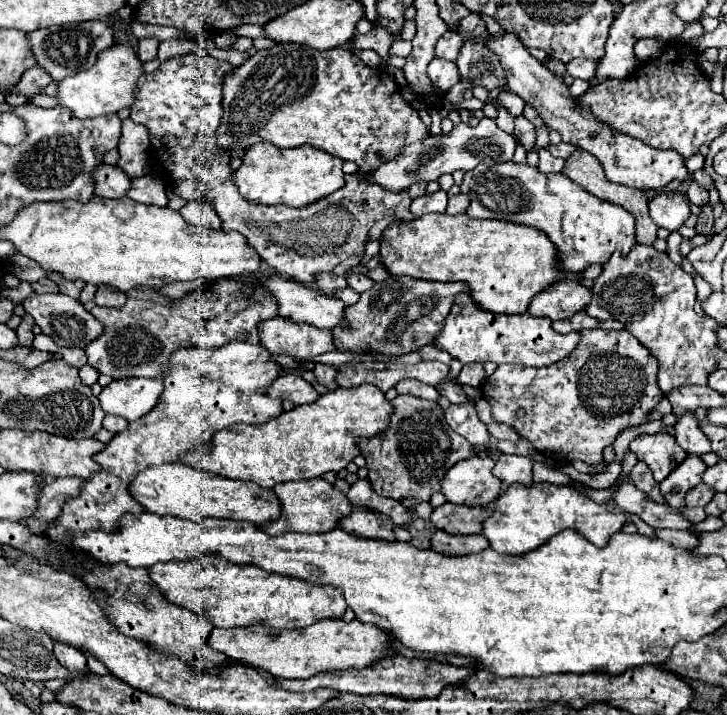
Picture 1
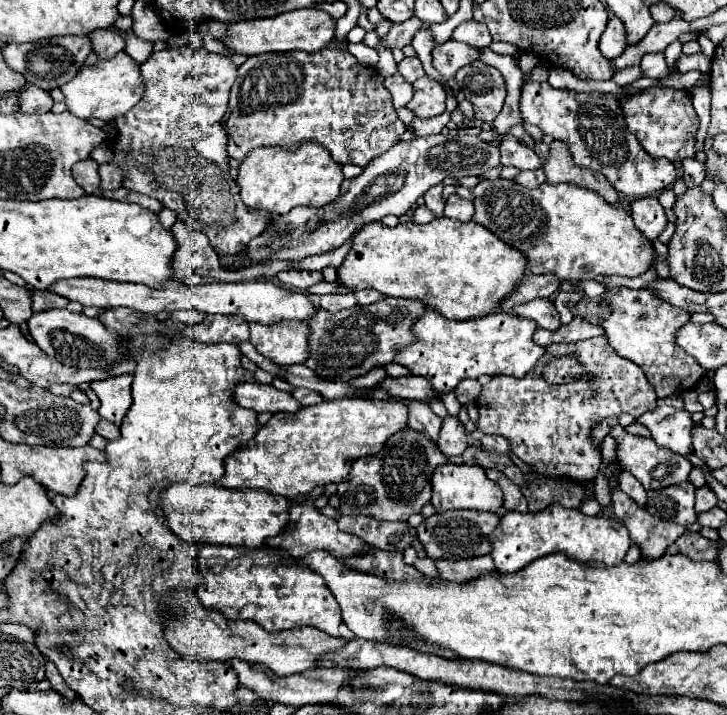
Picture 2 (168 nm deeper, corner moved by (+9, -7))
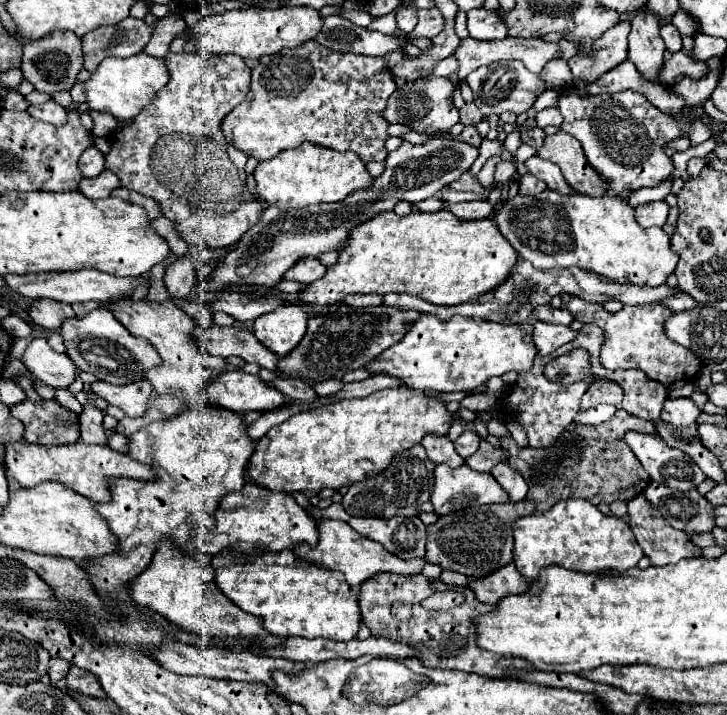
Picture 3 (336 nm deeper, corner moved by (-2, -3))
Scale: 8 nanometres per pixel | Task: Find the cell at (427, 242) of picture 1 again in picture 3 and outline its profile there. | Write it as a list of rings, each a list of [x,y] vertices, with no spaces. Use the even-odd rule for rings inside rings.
[[[441,209],[437,213],[423,213],[413,211],[407,217],[399,217],[393,211],[379,213],[375,219],[369,219],[367,223],[361,223],[351,233],[351,243],[343,251],[339,251],[337,265],[329,267],[325,277],[319,281],[307,285],[307,289],[301,293],[303,303],[311,305],[331,305],[341,303],[347,293],[413,293],[429,303],[435,305],[459,305],[467,301],[475,301],[481,295],[493,291],[499,287],[507,277],[511,275],[513,267],[517,265],[519,255],[503,239],[501,231],[495,227],[493,219],[479,219],[479,221],[463,221],[455,217],[451,211]]]

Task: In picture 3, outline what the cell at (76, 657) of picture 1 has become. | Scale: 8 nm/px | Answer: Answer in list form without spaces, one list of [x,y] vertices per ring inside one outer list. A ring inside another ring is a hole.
[[[71,665],[69,673],[67,673],[67,689],[89,695],[89,697],[99,697],[99,699],[105,697],[105,693],[99,687],[99,681],[89,671],[83,671],[75,665]]]

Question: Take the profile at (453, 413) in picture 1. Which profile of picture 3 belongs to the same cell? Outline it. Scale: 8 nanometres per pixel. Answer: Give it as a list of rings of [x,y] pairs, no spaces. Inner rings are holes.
[[[465,429],[457,439],[455,439],[455,449],[459,451],[459,455],[463,455],[465,459],[467,457],[471,457],[475,451],[477,451],[477,447],[479,447],[479,435],[475,433],[475,431],[471,431],[471,429]]]

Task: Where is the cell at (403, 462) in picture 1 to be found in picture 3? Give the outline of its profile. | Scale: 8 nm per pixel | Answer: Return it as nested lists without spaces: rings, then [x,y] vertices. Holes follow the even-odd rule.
[[[421,443],[413,445],[411,449],[399,453],[393,457],[391,465],[383,469],[377,475],[367,477],[365,481],[359,481],[349,487],[347,495],[343,497],[343,507],[353,517],[417,517],[419,505],[429,501],[433,483],[435,483],[435,463],[427,457],[427,451]]]

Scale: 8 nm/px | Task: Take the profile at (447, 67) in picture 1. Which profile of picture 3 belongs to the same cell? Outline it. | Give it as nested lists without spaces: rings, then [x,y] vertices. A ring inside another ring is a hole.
[[[435,75],[405,83],[403,89],[397,89],[395,95],[391,95],[387,103],[387,111],[383,115],[389,123],[409,123],[413,131],[419,131],[419,133],[449,131],[459,121],[459,113],[453,107],[453,91],[455,87],[449,79],[435,77]]]

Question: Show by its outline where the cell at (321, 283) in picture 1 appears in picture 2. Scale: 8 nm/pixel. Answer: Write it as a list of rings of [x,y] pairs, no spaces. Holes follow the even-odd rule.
[[[288,269],[288,271],[280,271],[278,281],[286,287],[294,287],[300,291],[306,291],[308,287],[312,287],[314,283],[322,281],[322,273],[320,271],[302,271],[302,269]]]

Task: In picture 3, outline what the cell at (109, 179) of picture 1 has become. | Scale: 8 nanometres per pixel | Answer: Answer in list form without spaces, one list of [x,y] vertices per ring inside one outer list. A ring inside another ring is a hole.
[[[89,147],[81,159],[79,159],[79,169],[83,177],[97,177],[105,171],[105,155],[97,147]]]

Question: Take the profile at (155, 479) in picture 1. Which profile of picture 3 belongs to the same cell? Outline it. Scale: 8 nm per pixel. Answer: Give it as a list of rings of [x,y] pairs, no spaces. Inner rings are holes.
[[[245,483],[241,491],[227,493],[214,513],[215,526],[207,531],[201,523],[197,525],[197,536],[194,538],[197,551],[215,555],[219,551],[231,549],[239,543],[239,551],[263,553],[263,551],[283,551],[293,549],[297,543],[309,543],[311,547],[317,543],[317,523],[315,519],[293,499],[293,495],[285,491],[271,491],[255,483]]]

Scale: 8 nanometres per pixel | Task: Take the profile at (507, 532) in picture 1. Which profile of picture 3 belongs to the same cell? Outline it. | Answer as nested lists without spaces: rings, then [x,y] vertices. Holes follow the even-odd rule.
[[[565,499],[555,503],[545,513],[531,513],[513,523],[513,563],[517,571],[527,579],[537,579],[539,569],[547,565],[561,565],[565,569],[581,573],[603,573],[603,571],[627,571],[637,565],[643,551],[627,521],[603,515],[593,503],[585,499]]]

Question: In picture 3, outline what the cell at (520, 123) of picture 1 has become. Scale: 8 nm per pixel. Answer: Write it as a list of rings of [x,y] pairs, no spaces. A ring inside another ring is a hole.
[[[533,155],[533,157],[529,157],[529,159],[525,161],[525,167],[527,167],[529,173],[533,173],[537,179],[545,181],[549,189],[555,189],[555,191],[559,191],[559,193],[573,193],[573,191],[569,189],[569,185],[565,183],[559,167],[553,165],[551,161],[547,161],[547,159],[539,157],[539,155]]]

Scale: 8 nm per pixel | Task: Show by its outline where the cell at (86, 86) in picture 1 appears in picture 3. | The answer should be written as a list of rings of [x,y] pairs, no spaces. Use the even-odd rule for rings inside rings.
[[[137,53],[127,59],[107,57],[99,63],[97,71],[91,73],[89,81],[83,85],[83,91],[91,111],[103,111],[111,113],[119,121],[131,121],[137,111],[141,111],[141,107],[155,97],[155,93],[167,83],[167,79],[169,75],[163,59],[151,57],[147,53]]]

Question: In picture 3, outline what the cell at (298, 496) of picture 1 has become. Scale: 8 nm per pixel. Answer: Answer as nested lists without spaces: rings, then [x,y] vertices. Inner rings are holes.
[[[321,517],[321,519],[317,519],[317,531],[319,531],[319,541],[317,541],[315,547],[311,547],[307,543],[299,543],[293,551],[301,559],[307,559],[311,563],[319,563],[321,567],[327,567],[327,569],[343,573],[345,581],[351,587],[360,586],[364,581],[375,575],[375,573],[379,573],[379,571],[393,571],[393,573],[405,573],[405,575],[409,575],[409,573],[419,573],[423,569],[423,565],[425,565],[423,559],[403,561],[403,559],[391,555],[381,543],[375,543],[375,541],[359,535],[345,521]],[[349,569],[351,569],[351,573],[345,573]]]

